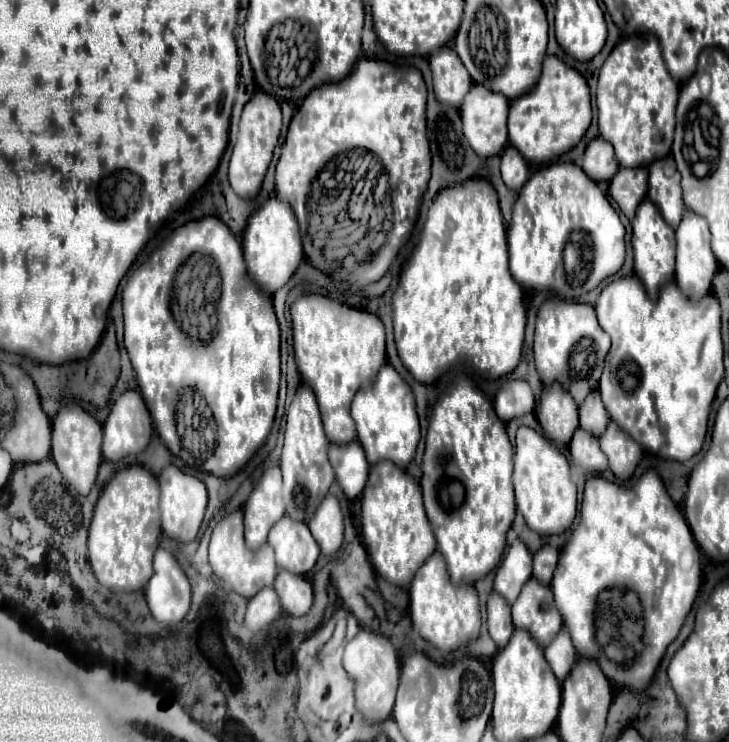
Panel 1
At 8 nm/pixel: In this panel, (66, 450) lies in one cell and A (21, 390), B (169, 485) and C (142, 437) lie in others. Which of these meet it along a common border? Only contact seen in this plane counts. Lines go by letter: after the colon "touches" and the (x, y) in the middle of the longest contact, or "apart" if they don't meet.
A: touches (51, 438)
B: apart
C: touches (101, 442)

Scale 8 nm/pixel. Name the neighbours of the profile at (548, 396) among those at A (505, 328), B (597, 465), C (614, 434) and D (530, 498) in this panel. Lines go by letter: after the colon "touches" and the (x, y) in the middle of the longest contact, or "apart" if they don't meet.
A: apart
B: touches (571, 438)
C: apart
D: touches (552, 442)

